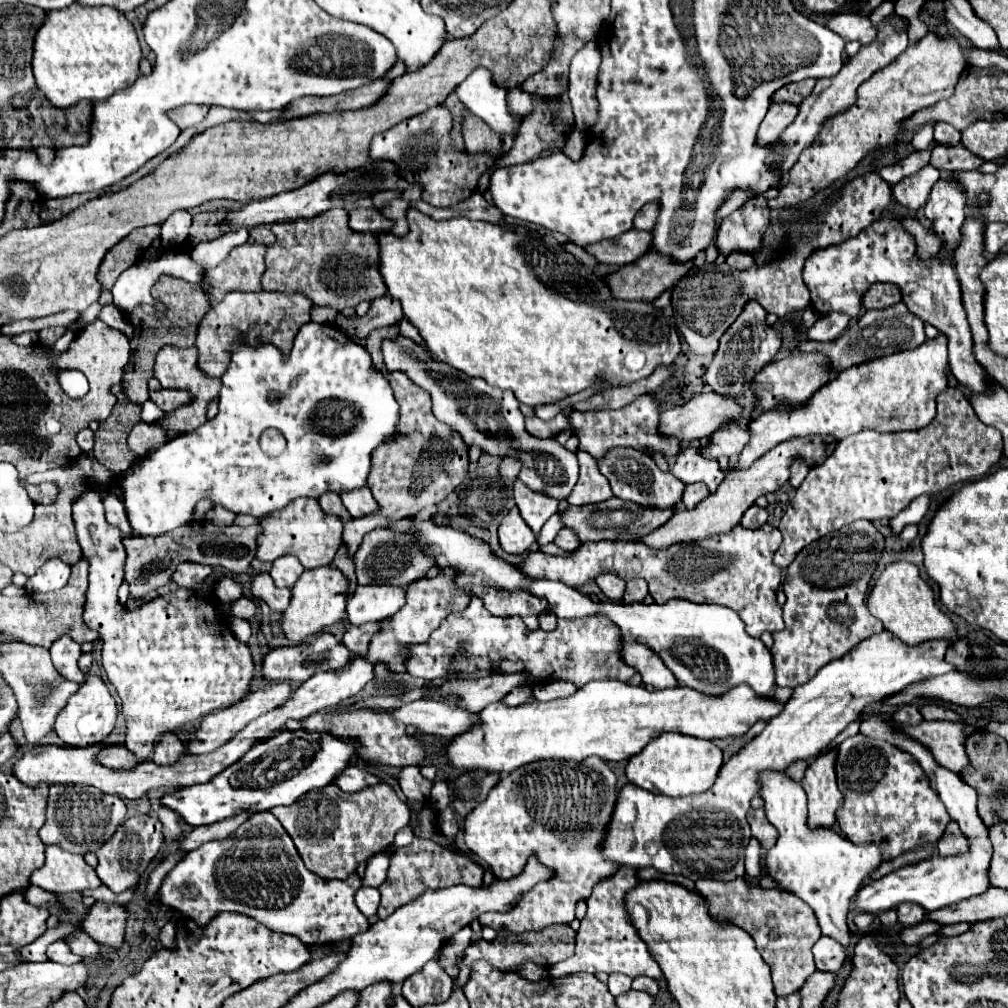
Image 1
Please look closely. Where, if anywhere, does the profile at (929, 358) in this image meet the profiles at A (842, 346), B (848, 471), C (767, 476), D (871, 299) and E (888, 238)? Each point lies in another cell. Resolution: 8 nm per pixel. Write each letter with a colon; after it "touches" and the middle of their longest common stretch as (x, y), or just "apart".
A: touches (880, 356)
B: touches (900, 430)
C: touches (785, 440)
D: apart
E: touches (947, 347)

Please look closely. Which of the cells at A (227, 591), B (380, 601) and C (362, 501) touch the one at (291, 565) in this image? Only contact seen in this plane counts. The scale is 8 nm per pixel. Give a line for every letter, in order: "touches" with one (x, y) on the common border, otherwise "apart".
A: apart
B: apart
C: apart

